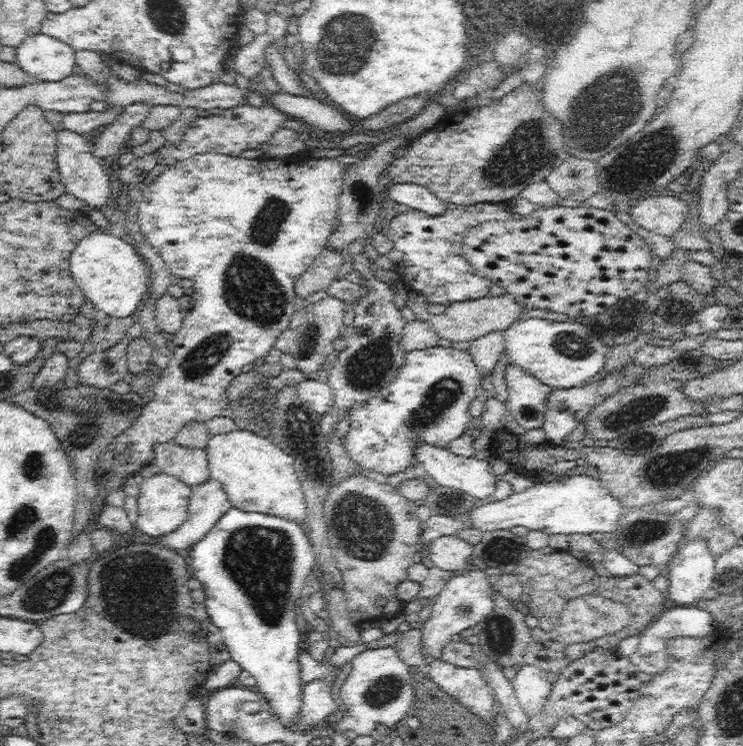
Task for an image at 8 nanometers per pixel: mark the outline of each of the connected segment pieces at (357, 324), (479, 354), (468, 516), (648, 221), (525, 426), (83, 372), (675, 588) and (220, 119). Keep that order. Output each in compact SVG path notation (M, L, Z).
M362 251L354 255L353 268L365 278L368 287L367 295L360 297L355 305L356 317L354 323L345 328L346 346L338 352L338 360L329 369L329 387L334 397L333 407L328 414L322 417L322 432L328 438L328 434L336 428L336 418L340 418L346 411L350 411L357 402L366 402L382 392L396 373L406 362L406 353L402 351L402 335L407 321L395 303L392 293L392 285L384 283L376 277L376 271L372 269L370 261L364 257Z
M493 331L471 341L470 349L467 350L483 376L488 376L495 370L495 365L503 351L505 351L505 345L502 331Z
M572 476L556 480L552 477L541 477L535 485L524 492L512 493L503 500L470 508L460 516L434 514L421 523L421 538L424 543L436 540L441 536L457 535L458 528L471 522L471 526L482 531L508 530L512 526L525 526L529 530L540 530L550 534L590 535L592 533L612 532L624 513L623 507L613 498L610 491L600 480L590 476Z
M653 195L630 207L629 214L638 226L662 236L672 236L677 234L686 220L688 207L686 201L675 196Z
M508 365L505 371L508 414L512 414L521 431L542 428L546 414L547 399L551 388L516 365Z
M136 322L136 326L127 332L126 337L112 348L87 356L76 370L80 384L93 388L108 388L130 376L126 357L127 347L129 342L139 338L142 332L142 326Z
M706 538L683 542L668 562L664 573L669 580L669 589L665 592L668 605L687 606L702 599L705 592L713 586L715 576L715 557L708 549Z
M240 104L236 108L224 109L220 114L195 118L188 126L188 130L184 132L180 144L172 148L164 145L155 151L157 162L170 167L180 160L186 160L204 152L224 153L228 156L239 157L244 150L257 148L259 144L269 142L287 116L285 112L278 110L275 106L256 107L250 104Z

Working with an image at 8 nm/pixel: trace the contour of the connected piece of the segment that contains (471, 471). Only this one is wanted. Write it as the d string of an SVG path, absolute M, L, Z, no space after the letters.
M420 444L414 450L415 461L430 474L440 485L457 488L462 493L470 494L477 499L487 498L496 490L496 476L490 471L490 466L495 460L491 455L486 460L478 460L475 457L466 457L454 454L448 447Z

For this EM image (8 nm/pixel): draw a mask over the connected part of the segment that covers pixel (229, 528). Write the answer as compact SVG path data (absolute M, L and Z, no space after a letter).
M232 507L228 509L228 512L219 518L216 522L216 526L212 528L202 540L198 540L194 546L188 551L190 554L190 562L188 562L188 568L192 574L192 577L197 578L202 583L202 590L205 592L205 608L207 609L207 616L209 620L218 627L224 644L228 647L230 658L237 662L242 670L250 672L256 679L254 686L255 691L259 692L265 699L265 704L268 708L274 711L275 716L278 720L286 727L292 728L296 726L296 718L298 718L300 708L302 708L302 682L301 670L299 665L299 654L302 651L302 628L296 621L296 607L299 605L299 598L304 586L304 581L307 579L312 566L316 563L315 552L311 545L311 539L306 535L305 529L300 527L296 521L290 521L282 517L270 515L270 513L263 512L244 512L244 509Z

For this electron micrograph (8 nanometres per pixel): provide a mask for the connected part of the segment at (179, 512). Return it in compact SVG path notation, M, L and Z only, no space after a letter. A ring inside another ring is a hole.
M164 472L144 478L136 497L138 518L135 527L154 537L174 532L186 520L190 495L190 486Z

